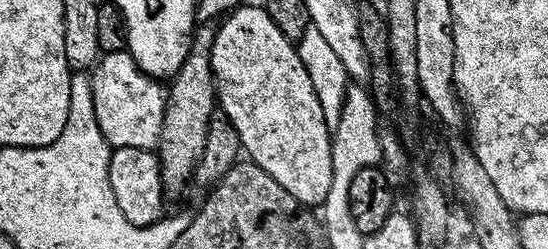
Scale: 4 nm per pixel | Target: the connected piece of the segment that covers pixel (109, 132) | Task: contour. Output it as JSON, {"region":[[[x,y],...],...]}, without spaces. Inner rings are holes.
{"region":[[[119,50],[107,51],[91,67],[90,77],[94,116],[109,147],[153,149],[159,141],[161,120],[164,118],[166,94],[161,83],[141,73],[131,55]]]}

